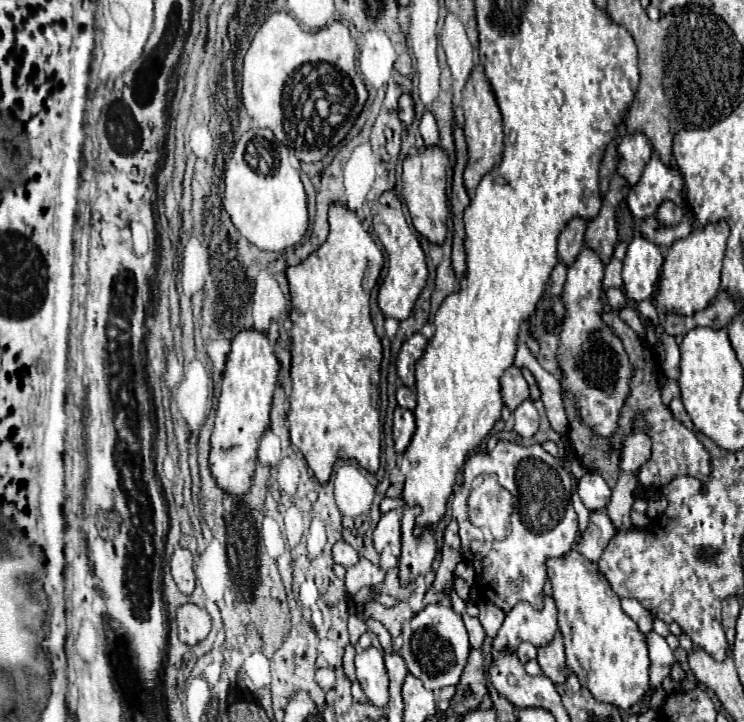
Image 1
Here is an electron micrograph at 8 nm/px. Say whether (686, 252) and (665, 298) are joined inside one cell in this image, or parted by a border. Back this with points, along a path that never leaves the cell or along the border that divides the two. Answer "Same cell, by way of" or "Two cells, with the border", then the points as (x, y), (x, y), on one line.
Same cell, by way of (674, 286), (671, 296)

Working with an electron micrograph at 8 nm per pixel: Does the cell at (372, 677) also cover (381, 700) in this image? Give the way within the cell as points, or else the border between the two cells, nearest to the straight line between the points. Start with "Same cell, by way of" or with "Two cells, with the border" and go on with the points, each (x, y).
Same cell, by way of (377, 694)

